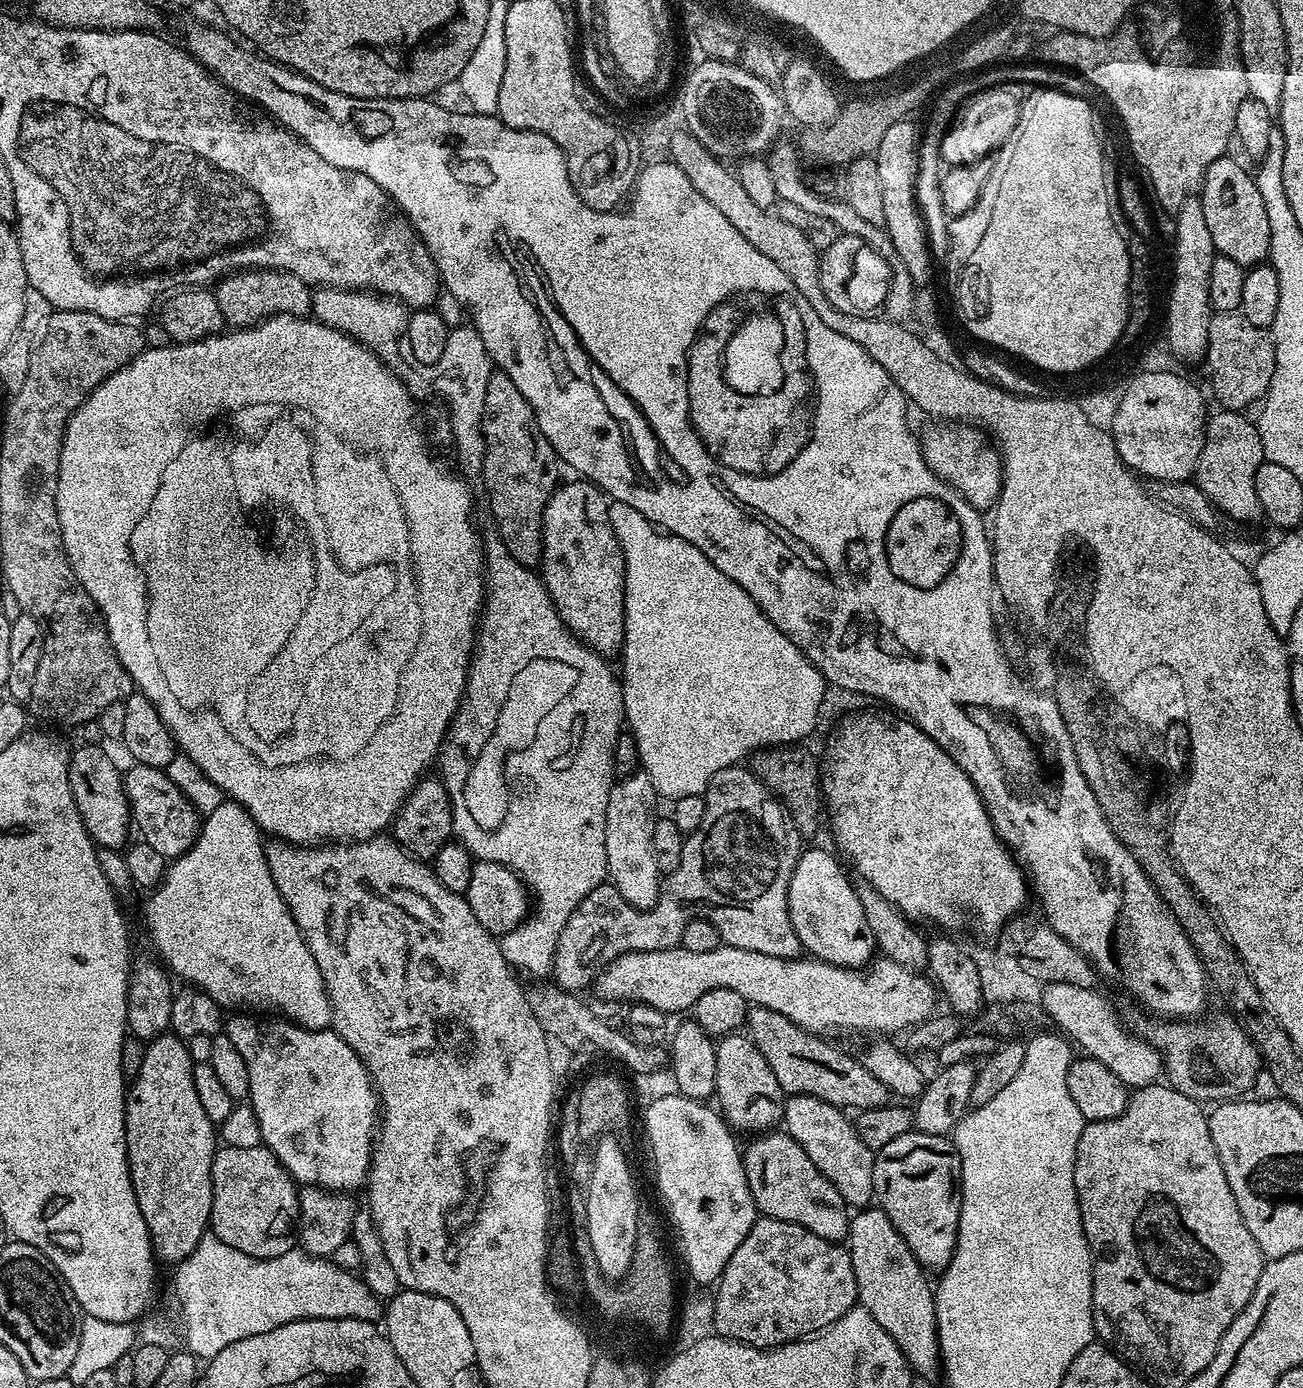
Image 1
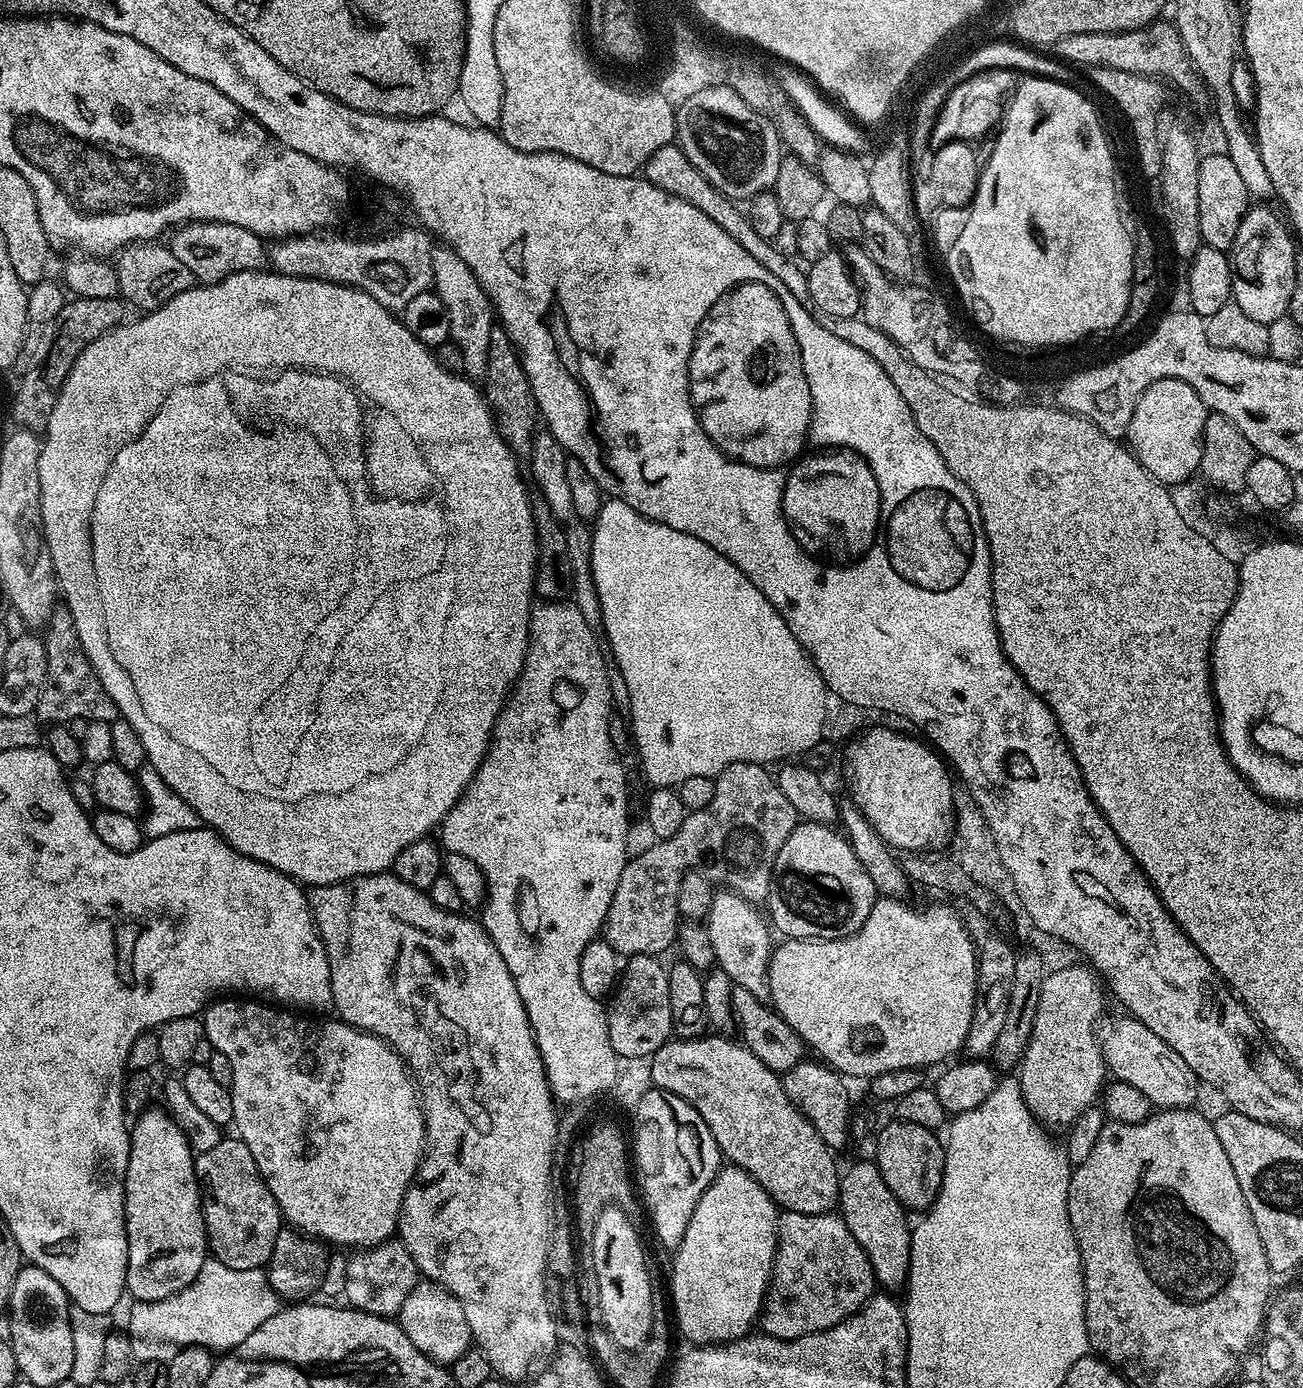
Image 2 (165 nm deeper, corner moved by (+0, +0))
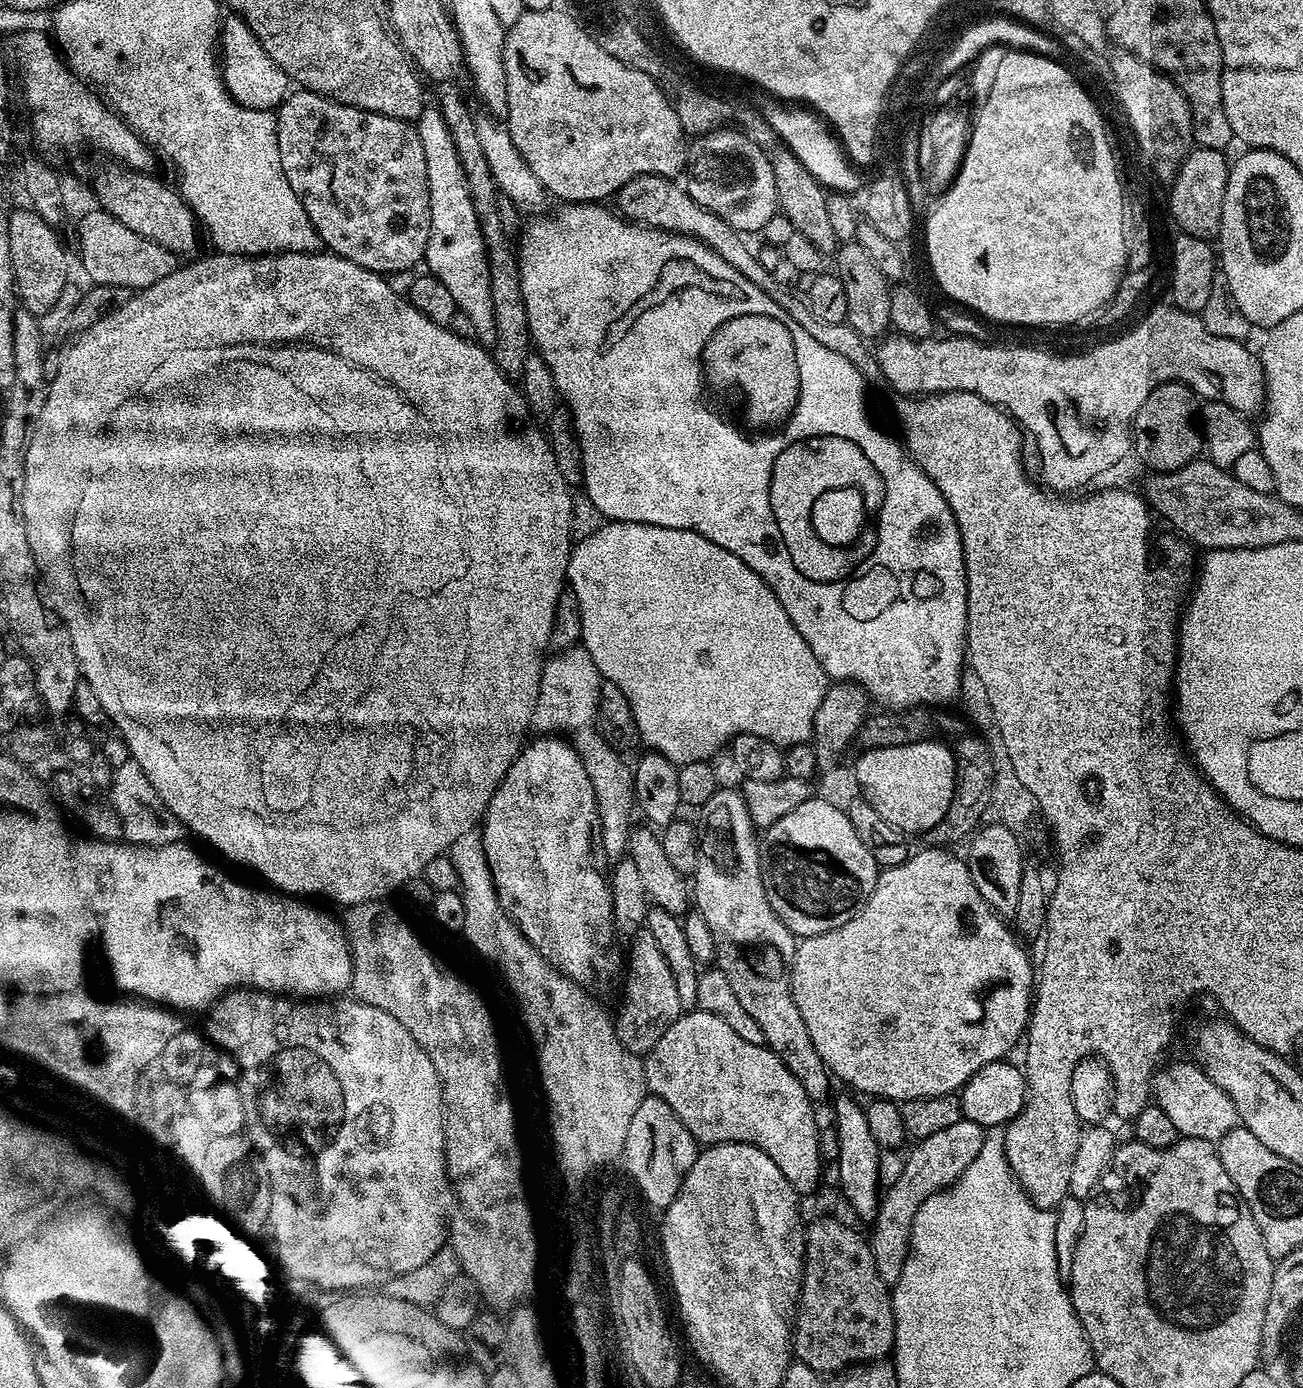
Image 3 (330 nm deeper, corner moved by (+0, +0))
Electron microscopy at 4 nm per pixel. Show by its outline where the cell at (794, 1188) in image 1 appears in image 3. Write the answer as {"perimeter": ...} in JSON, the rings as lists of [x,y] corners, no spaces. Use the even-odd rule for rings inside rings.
{"perimeter":[[[688,1010],[681,1014],[662,1034],[661,1040],[647,1054],[642,1067],[644,1069],[644,1077],[648,1083],[649,1093],[660,1097],[666,1102],[668,1109],[680,1119],[682,1126],[691,1134],[693,1140],[704,1146],[713,1144],[753,1144],[755,1148],[770,1154],[770,1158],[774,1158],[774,1166],[778,1166],[778,1170],[782,1170],[782,1174],[786,1174],[786,1182],[790,1182],[790,1186],[794,1186],[797,1194],[805,1194],[804,1192],[812,1194],[816,1192],[821,1184],[820,1134],[822,1128],[821,1125],[816,1125],[816,1112],[812,1109],[815,1108],[814,1102],[806,1094],[802,1082],[798,1082],[798,1078],[794,1078],[794,1074],[790,1074],[790,1070],[786,1070],[784,1063],[774,1055],[771,1048],[764,1044],[746,1042],[739,1034],[734,1034],[734,1030],[730,1030],[730,1026],[726,1026],[726,1022],[722,1022],[722,1018],[718,1018],[714,1014],[706,1014],[699,1010]]]}

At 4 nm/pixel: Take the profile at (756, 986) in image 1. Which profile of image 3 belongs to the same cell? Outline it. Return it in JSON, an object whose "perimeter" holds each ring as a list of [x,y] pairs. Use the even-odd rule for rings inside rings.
{"perimeter":[[[924,846],[921,849],[921,852],[913,851],[902,864],[894,865],[893,868],[885,867],[881,871],[880,881],[874,886],[874,894],[864,909],[850,918],[850,922],[817,936],[803,937],[796,950],[796,964],[792,967],[794,1002],[798,1006],[798,1014],[802,1014],[802,1022],[806,1022],[806,1030],[810,1030],[810,1042],[814,1042],[814,1050],[818,1050],[822,1062],[837,1081],[842,1080],[857,1088],[854,1089],[857,1093],[865,1092],[868,1098],[905,1102],[959,1093],[972,1075],[987,1063],[1005,1059],[1007,1052],[1019,1040],[1021,1043],[1032,1015],[1034,964],[1032,968],[1032,960],[1024,949],[1025,941],[1009,925],[1008,929],[1004,925],[1007,923],[990,907],[986,898],[978,894],[972,871],[961,857],[959,860],[952,853],[955,851],[944,846]]]}

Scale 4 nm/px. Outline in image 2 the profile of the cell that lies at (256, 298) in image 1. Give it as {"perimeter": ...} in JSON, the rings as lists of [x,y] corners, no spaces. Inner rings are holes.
{"perimeter":[[[193,220],[173,227],[166,247],[178,262],[182,262],[182,266],[191,270],[200,284],[211,284],[213,280],[226,278],[231,272],[254,272],[266,264],[266,246],[261,237],[255,236],[249,228],[222,222]]]}

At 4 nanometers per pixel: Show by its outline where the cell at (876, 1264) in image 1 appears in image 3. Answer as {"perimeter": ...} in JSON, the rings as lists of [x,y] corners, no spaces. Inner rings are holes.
{"perimeter":[[[840,1096],[836,1100],[836,1125],[834,1131],[840,1139],[841,1186],[843,1199],[862,1219],[875,1221],[880,1210],[882,1184],[880,1188],[880,1152],[882,1145],[870,1134],[870,1122],[865,1105],[855,1100],[857,1097]]]}

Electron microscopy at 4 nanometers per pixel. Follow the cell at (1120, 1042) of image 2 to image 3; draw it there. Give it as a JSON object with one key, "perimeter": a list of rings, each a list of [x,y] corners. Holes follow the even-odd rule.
{"perimeter":[[[1172,1064],[1168,1072],[1160,1070],[1154,1076],[1154,1100],[1166,1110],[1170,1122],[1174,1122],[1177,1133],[1184,1138],[1202,1138],[1219,1142],[1230,1129],[1237,1127],[1238,1117],[1234,1102],[1203,1068],[1192,1064]]]}

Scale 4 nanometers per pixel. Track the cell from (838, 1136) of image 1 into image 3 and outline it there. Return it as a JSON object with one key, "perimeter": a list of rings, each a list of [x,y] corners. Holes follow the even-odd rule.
{"perimeter":[[[727,786],[721,787],[703,805],[702,812],[705,812],[704,828],[702,826],[699,833],[700,862],[694,875],[694,904],[713,934],[715,967],[726,974],[734,994],[738,994],[738,1002],[742,1002],[744,1009],[750,1013],[750,1018],[758,1022],[764,1035],[764,1044],[784,1063],[786,1070],[790,1070],[790,1074],[794,1074],[794,1078],[802,1082],[808,1097],[813,1102],[820,1102],[827,1098],[834,1080],[818,1050],[814,1050],[814,1042],[810,1042],[810,1030],[806,1030],[806,1022],[802,1022],[802,1014],[798,1014],[798,1006],[794,1002],[792,967],[796,964],[798,937],[785,926],[768,900],[762,840],[761,837],[760,840],[756,837],[758,829],[752,820],[748,803],[744,800],[744,793],[737,789],[735,792]]]}

